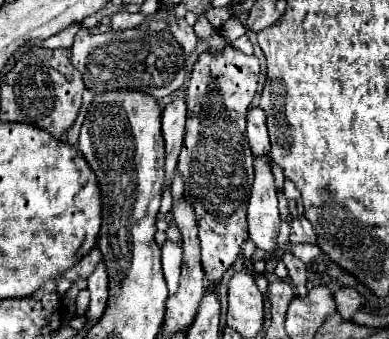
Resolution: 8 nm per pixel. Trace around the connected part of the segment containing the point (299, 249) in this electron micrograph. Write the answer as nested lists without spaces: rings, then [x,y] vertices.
[[[290,244],[289,251],[298,257],[304,264],[310,264],[314,258],[323,255],[317,245],[310,244]]]

